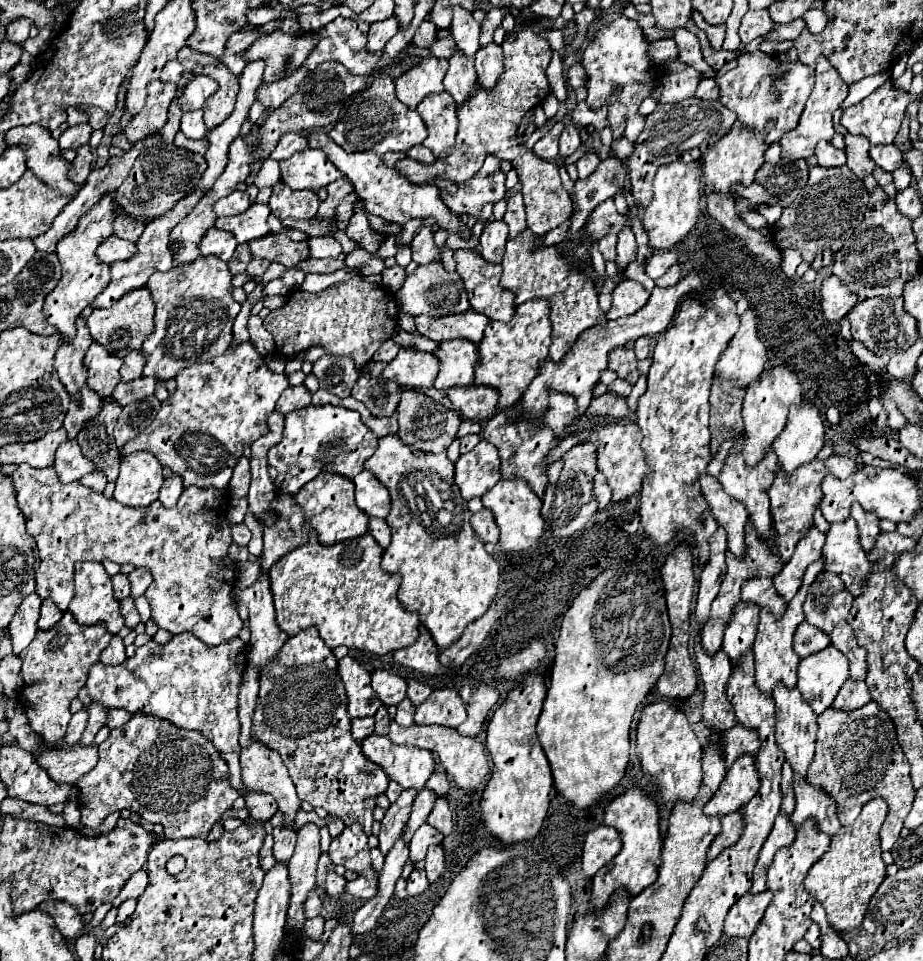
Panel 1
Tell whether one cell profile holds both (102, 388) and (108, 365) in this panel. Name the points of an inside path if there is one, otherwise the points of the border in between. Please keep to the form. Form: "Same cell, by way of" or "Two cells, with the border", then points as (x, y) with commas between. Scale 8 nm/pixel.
Same cell, by way of (102, 376)

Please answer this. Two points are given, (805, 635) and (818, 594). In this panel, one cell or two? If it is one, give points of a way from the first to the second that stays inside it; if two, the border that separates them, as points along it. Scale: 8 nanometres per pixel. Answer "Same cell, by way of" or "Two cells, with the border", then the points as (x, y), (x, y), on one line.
Two cells, with the border (805, 621), (809, 622), (811, 625), (817, 626), (820, 630), (822, 630), (822, 632), (824, 632), (824, 634), (827, 634), (830, 637), (830, 645)

